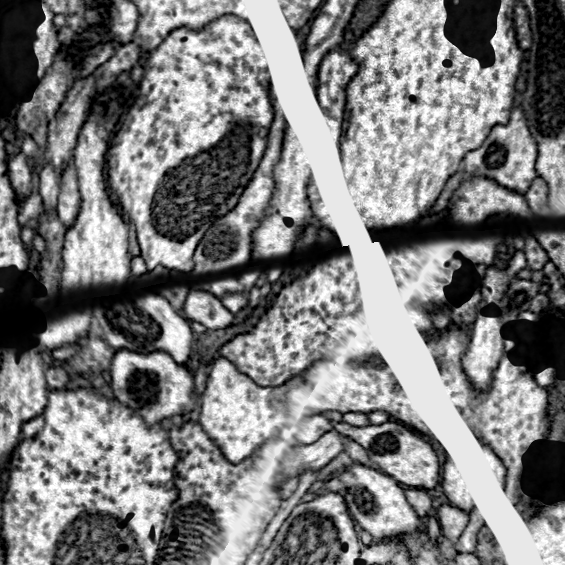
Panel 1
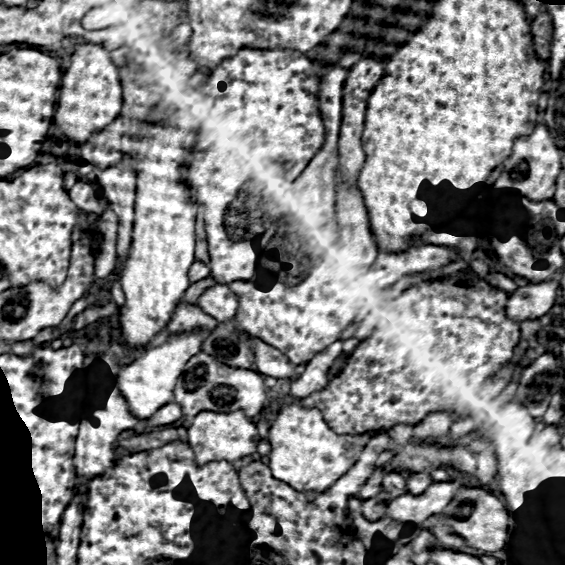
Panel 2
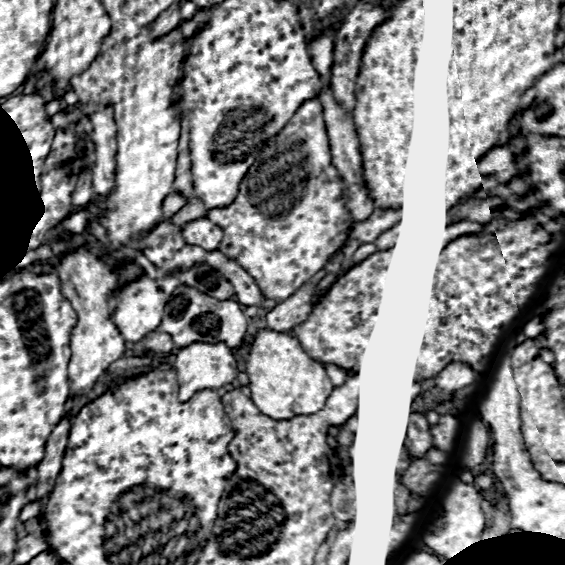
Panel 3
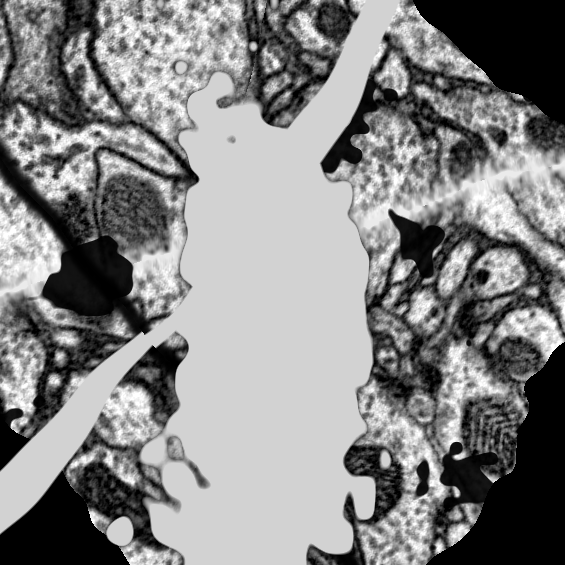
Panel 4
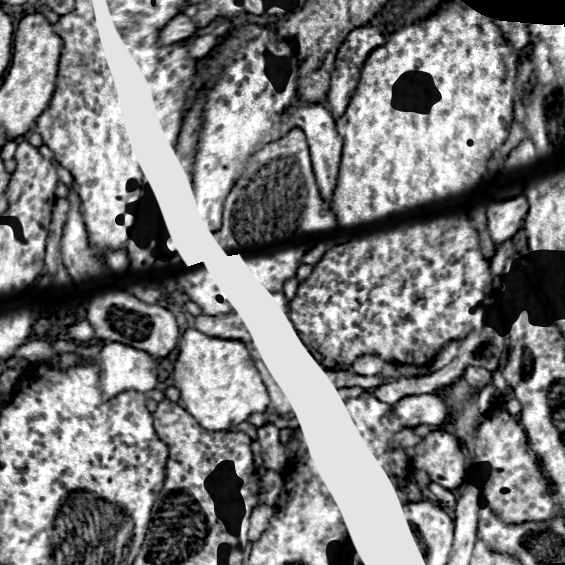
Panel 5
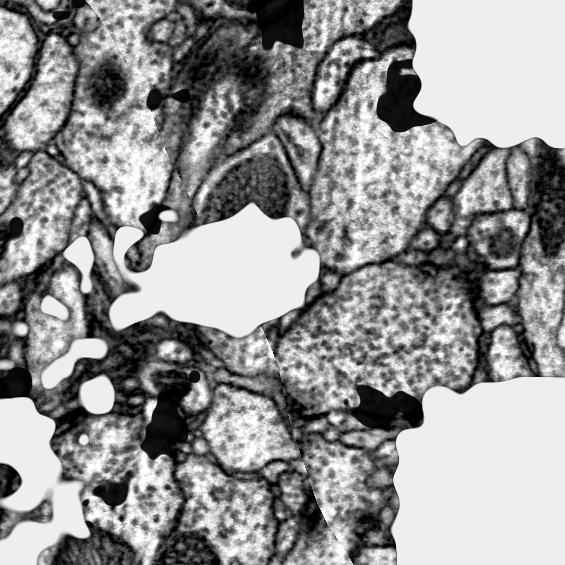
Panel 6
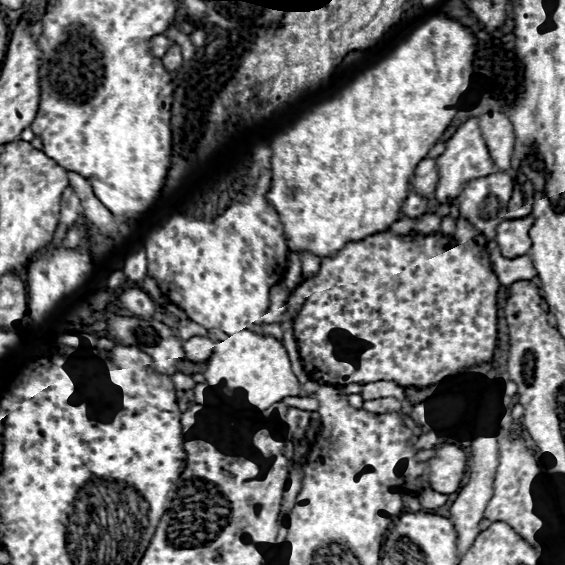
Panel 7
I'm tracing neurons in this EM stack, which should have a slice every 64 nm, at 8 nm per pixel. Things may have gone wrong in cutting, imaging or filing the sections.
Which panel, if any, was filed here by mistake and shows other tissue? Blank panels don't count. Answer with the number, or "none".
none

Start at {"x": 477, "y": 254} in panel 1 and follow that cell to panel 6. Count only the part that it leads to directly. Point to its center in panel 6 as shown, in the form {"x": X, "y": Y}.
{"x": 498, "y": 286}

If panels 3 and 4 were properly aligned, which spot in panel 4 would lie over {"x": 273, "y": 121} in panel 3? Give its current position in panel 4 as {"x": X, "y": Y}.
{"x": 91, "y": 190}

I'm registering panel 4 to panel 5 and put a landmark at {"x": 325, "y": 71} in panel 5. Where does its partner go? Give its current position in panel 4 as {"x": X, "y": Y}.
{"x": 69, "y": 98}

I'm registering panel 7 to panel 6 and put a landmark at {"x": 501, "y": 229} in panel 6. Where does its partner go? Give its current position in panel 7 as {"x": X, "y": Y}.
{"x": 483, "y": 196}

